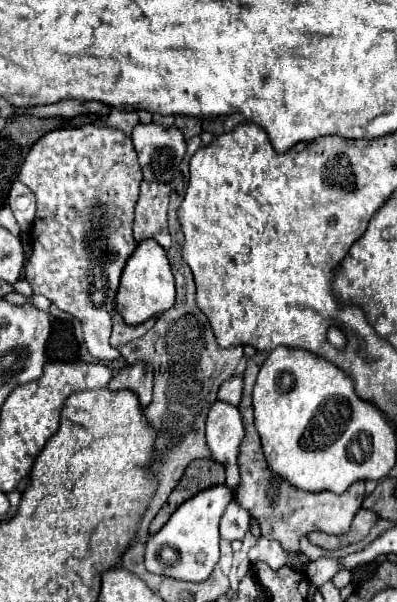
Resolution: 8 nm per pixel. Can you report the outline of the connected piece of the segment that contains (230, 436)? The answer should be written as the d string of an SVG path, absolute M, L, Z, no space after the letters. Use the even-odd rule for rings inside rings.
M217 401L207 417L207 445L213 453L213 459L219 461L227 471L227 487L235 491L239 487L239 469L237 469L237 451L245 435L241 413L235 405Z

